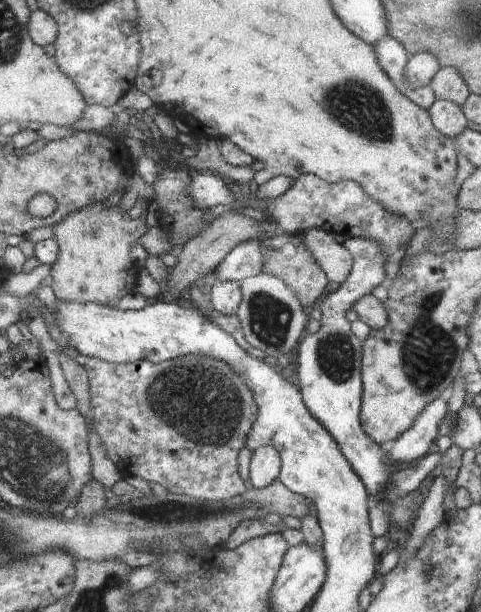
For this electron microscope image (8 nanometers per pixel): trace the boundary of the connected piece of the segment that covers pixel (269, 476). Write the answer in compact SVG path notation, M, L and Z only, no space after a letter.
M261 446L252 452L250 480L254 488L265 489L280 479L282 459L273 446Z

